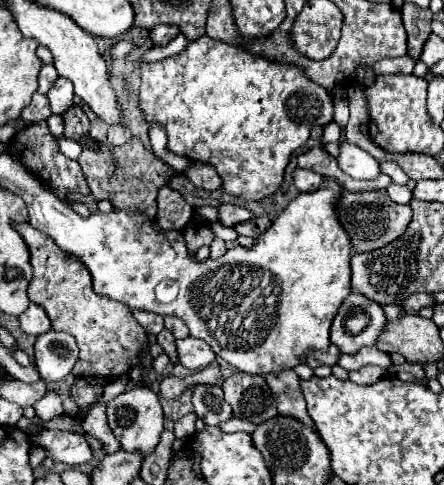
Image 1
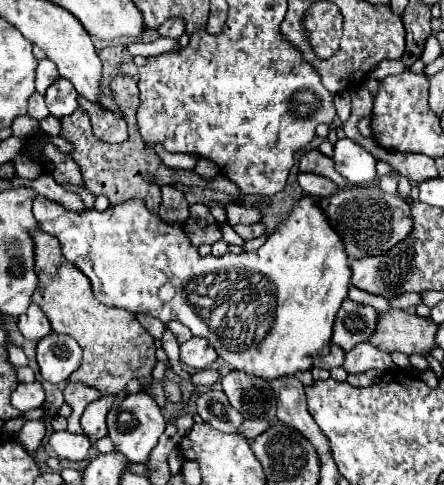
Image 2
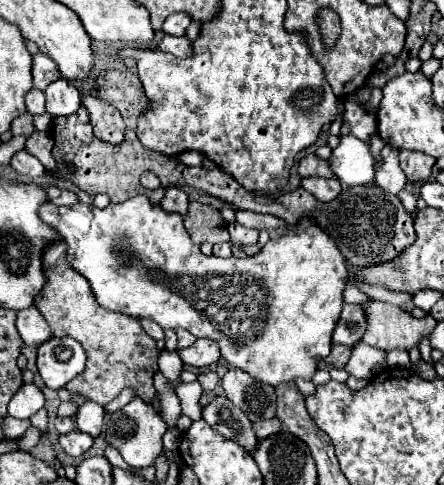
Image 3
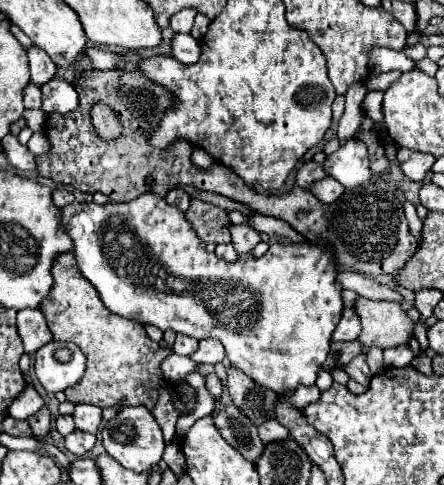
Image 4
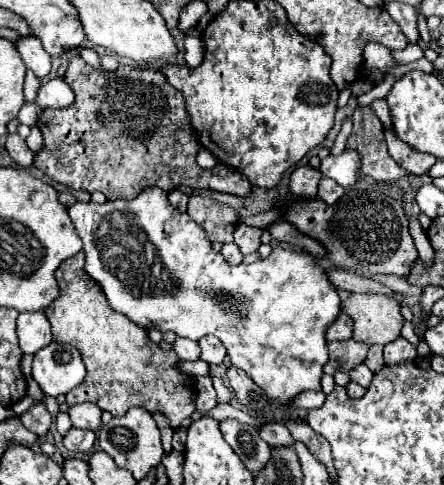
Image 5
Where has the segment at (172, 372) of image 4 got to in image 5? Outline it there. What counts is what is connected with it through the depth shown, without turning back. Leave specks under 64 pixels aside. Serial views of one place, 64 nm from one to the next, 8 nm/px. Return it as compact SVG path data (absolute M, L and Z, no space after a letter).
M196 360L196 362L178 362L178 368L190 376L208 376L210 374L210 366L204 364L204 360Z

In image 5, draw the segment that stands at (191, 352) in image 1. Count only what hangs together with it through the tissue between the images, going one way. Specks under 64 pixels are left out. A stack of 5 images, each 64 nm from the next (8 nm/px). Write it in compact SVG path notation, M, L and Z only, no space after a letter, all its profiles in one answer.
M204 336L200 342L202 348L202 360L208 364L220 364L226 358L226 348L220 340L216 340L216 336Z

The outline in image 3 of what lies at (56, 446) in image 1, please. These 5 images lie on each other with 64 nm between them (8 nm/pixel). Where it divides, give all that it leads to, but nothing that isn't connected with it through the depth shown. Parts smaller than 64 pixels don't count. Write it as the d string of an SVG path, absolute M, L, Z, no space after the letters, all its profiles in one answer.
M74 430L70 434L62 434L58 438L60 448L66 454L70 454L70 456L82 456L92 446L92 442L94 442L94 438L88 436L88 434L84 434L84 432L80 432L80 430Z

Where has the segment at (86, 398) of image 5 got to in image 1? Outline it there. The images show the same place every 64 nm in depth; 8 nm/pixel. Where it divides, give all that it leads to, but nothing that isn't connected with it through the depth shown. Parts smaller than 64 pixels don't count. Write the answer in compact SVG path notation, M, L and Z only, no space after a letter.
M18 224L16 230L22 234L30 248L30 264L34 268L32 284L28 286L30 302L42 306L52 322L54 330L68 332L76 338L80 358L72 374L76 378L106 378L110 382L130 374L132 368L152 368L152 356L148 352L148 334L136 324L130 308L104 300L92 292L92 280L84 264L74 256L60 252L56 242L42 232L36 232L30 224Z

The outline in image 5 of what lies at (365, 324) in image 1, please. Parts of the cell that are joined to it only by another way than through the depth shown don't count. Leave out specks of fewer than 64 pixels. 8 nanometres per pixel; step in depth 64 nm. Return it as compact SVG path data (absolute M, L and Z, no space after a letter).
M340 314L326 330L326 340L348 340L352 336L352 320Z

